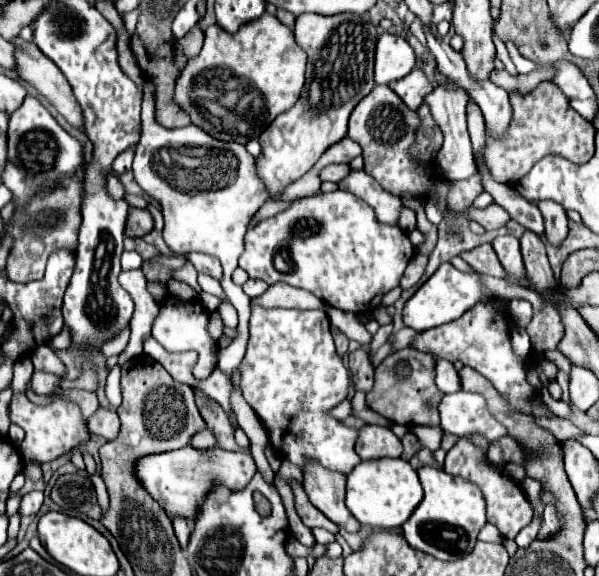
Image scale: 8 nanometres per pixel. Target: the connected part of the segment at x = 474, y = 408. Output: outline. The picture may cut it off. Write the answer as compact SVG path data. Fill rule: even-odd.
M451 393L439 403L441 429L457 437L481 435L487 441L495 441L505 435L505 427L489 413L485 399L479 393Z

